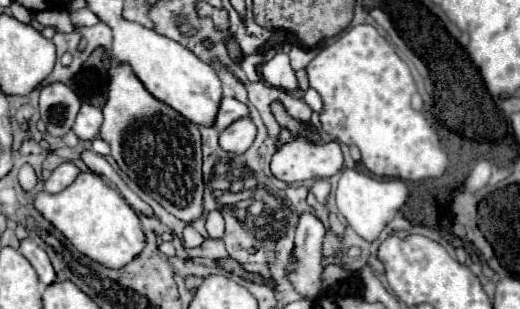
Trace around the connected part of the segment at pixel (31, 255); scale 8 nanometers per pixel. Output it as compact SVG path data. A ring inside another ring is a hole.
M29 237L23 239L19 243L19 253L33 265L33 269L37 271L43 285L51 285L51 281L55 281L55 271L51 267L47 253L33 239L29 239Z

